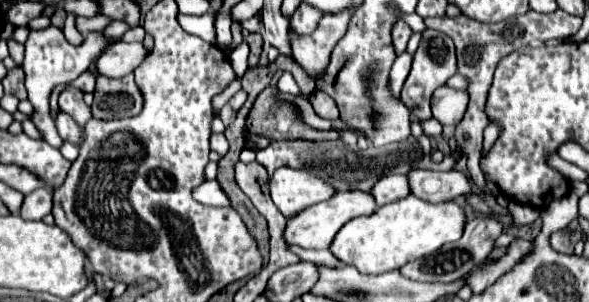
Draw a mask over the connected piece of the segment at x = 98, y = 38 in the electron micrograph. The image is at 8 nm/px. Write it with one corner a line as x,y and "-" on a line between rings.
49,25
45,29
39,31
31,31
29,39
25,41
25,57
21,63
21,69
25,73
25,87
29,93
29,101
33,105
33,113
31,113
31,121
35,123
35,127
39,127
39,131
43,131
43,141
47,141
51,147
61,147
63,139
59,137
55,123
51,119
49,113
49,97
51,91
59,85
59,83
69,83
73,79
77,79
83,71
87,71
89,63
97,57
97,53
101,53
109,43
115,43
115,39
107,39
103,37
101,31
89,33
85,37
85,43
75,47
71,43
67,43
67,39
63,37
63,31
57,29
55,25

